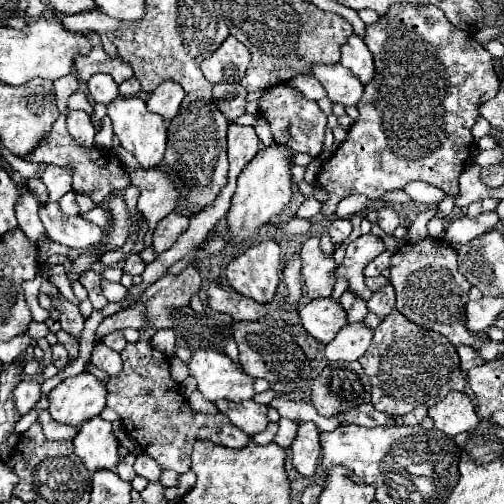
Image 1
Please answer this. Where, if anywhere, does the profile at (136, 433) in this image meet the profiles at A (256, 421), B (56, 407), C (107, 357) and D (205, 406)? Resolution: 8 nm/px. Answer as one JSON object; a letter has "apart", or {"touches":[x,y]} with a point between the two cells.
{"A":{"touches":[234,424]},"B":{"touches":[107,394]},"C":{"touches":[122,365]},"D":{"touches":[198,412]}}

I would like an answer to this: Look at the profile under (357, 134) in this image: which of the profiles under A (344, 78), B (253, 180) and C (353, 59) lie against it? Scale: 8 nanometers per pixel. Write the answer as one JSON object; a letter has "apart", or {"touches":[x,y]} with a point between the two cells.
{"A":{"touches":[360,96]},"B":"apart","C":{"touches":[372,59]}}

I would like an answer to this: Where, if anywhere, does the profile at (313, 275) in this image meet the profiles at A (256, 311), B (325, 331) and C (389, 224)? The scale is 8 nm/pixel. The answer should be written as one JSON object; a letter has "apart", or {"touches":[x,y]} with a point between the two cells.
{"A":"apart","B":{"touches":[317,298]},"C":"apart"}

